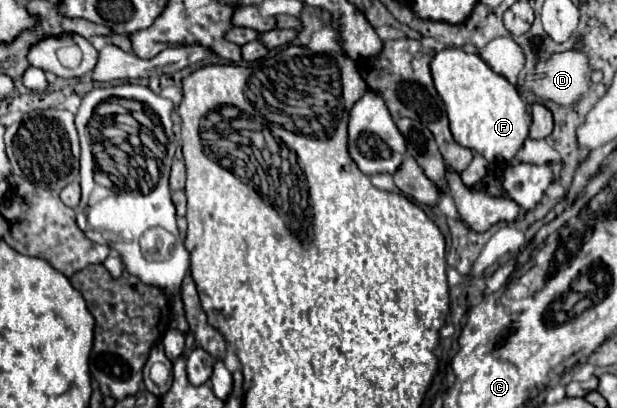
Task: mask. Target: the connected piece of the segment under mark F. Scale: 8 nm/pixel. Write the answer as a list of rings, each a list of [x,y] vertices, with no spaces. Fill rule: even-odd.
[[[459,48],[437,52],[431,60],[431,74],[435,88],[443,98],[453,138],[461,146],[483,154],[491,164],[513,160],[531,126],[531,114],[527,112],[527,104],[521,100],[517,88],[509,84],[507,78],[493,72],[479,54],[469,54]]]

